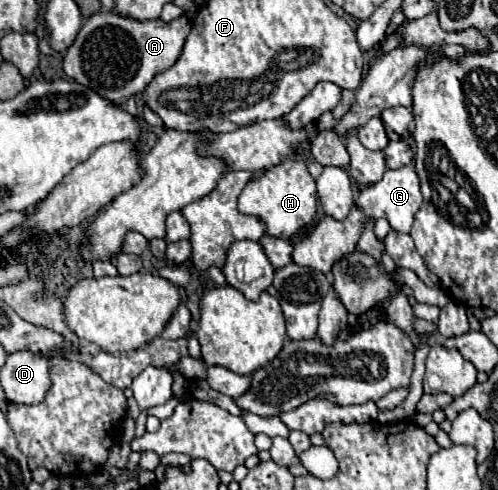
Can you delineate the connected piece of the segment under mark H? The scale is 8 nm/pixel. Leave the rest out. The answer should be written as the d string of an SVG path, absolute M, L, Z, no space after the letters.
M286 158L274 168L262 170L258 180L246 184L238 198L238 210L242 214L256 214L266 224L266 234L292 240L306 228L316 214L316 182L310 176L306 164L298 158Z

